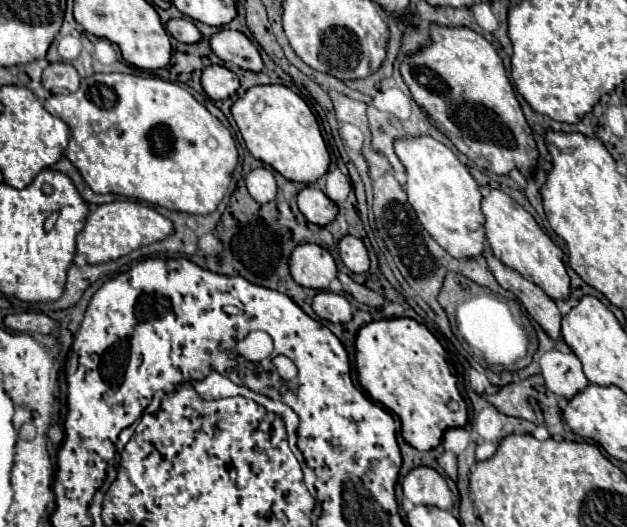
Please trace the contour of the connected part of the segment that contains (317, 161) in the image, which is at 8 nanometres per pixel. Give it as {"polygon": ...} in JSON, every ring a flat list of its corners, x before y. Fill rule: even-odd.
{"polygon":[[253,86,231,106,231,112,253,158,273,166,287,180,313,184,327,172,331,160,317,118,305,100,287,86]]}

